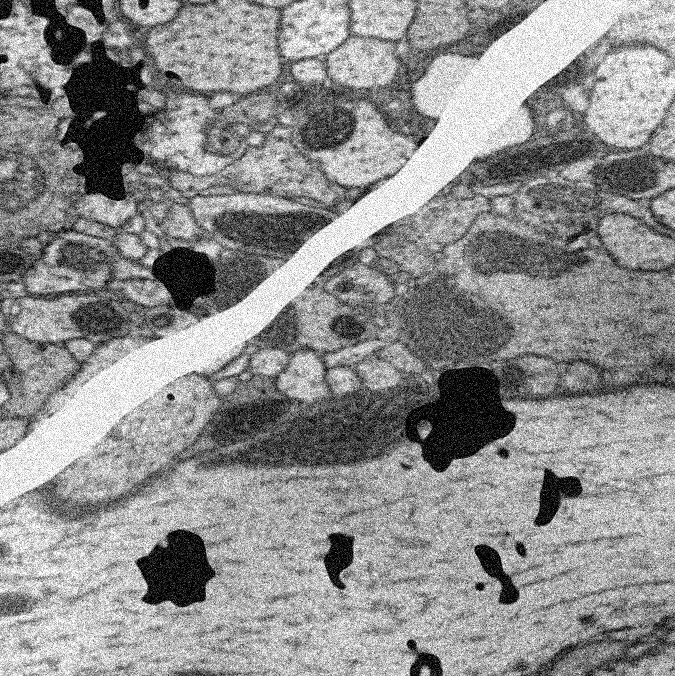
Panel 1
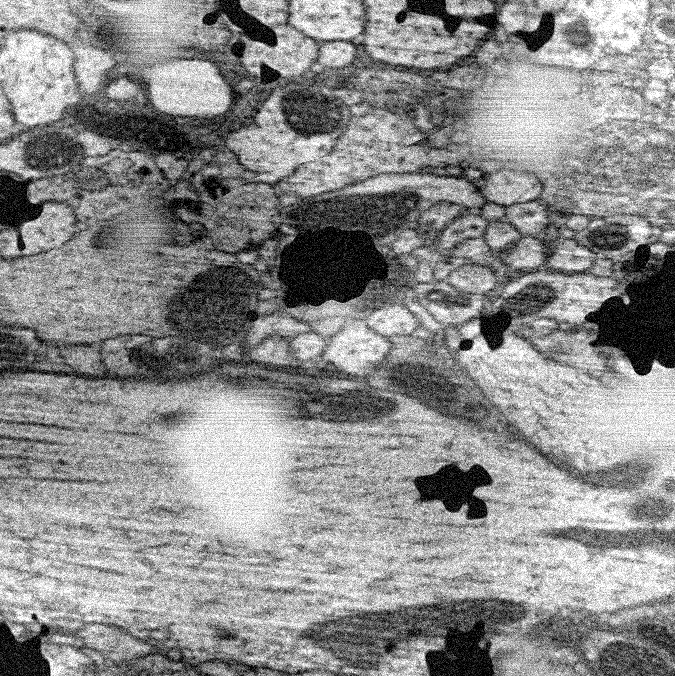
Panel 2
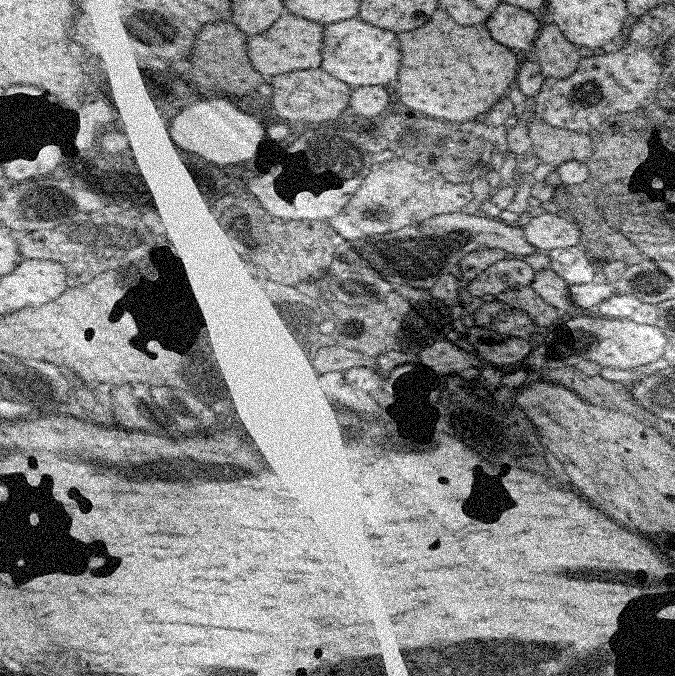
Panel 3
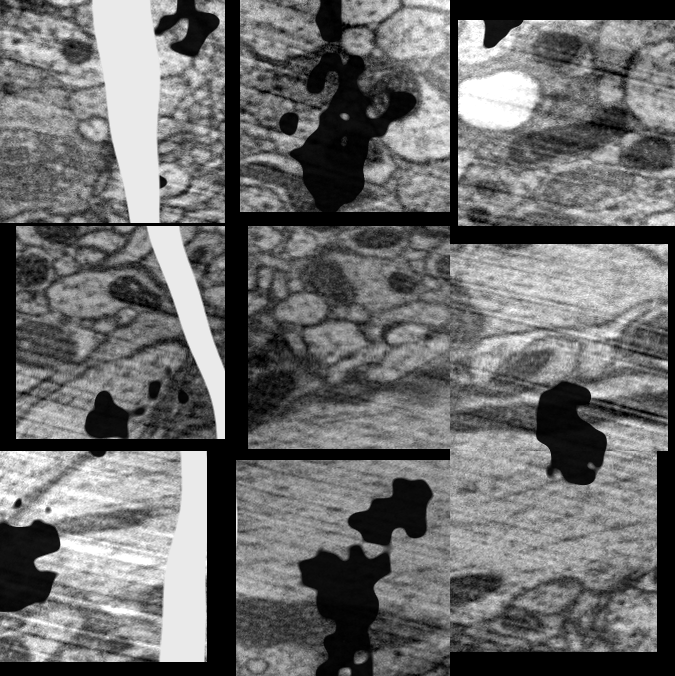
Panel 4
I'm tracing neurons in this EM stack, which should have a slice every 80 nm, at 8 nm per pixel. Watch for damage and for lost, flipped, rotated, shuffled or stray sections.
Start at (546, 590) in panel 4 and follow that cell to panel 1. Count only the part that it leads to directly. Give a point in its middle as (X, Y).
(576, 665)

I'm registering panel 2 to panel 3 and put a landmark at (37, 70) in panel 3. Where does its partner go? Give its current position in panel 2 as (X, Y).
(39, 21)

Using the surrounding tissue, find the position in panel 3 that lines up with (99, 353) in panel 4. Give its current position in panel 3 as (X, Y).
(615, 403)

